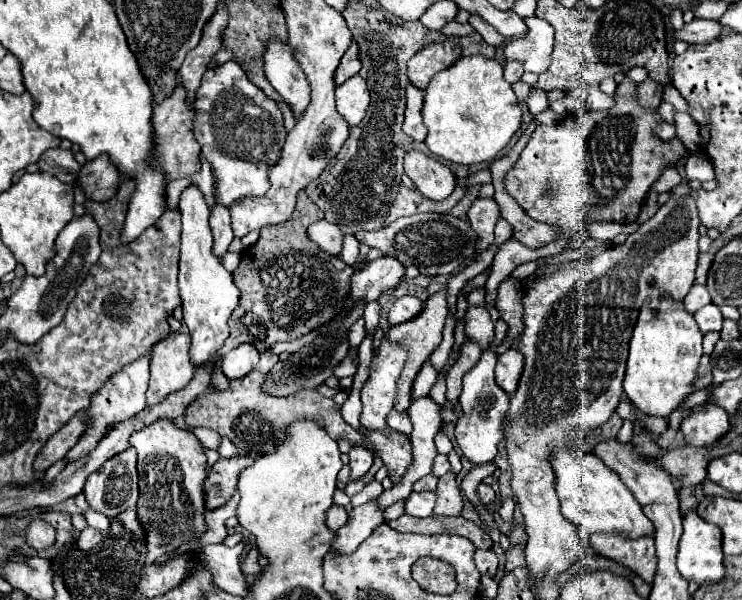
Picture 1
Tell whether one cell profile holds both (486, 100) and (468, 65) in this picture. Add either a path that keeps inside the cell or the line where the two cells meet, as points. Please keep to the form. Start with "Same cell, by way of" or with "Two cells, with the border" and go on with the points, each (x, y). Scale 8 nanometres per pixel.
Same cell, by way of (473, 82)

